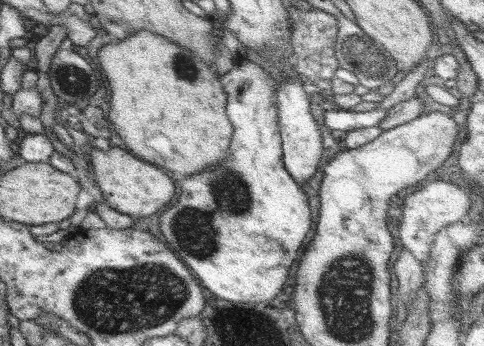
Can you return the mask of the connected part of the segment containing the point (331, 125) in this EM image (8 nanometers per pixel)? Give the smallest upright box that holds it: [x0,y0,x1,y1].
[323,106,388,131]

